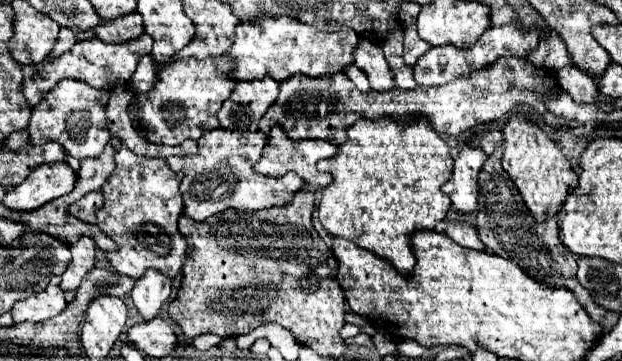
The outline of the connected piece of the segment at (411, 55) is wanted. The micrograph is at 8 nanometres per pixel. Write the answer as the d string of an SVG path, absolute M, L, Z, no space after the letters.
M411 24L411 26L405 28L405 64L413 66L413 64L417 62L417 58L419 58L423 52L427 52L429 48L431 48L431 46L429 46L425 40L419 38L415 24Z

